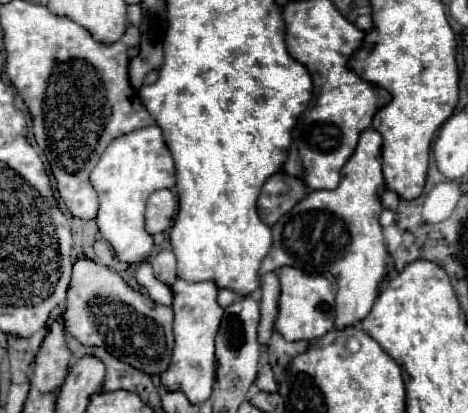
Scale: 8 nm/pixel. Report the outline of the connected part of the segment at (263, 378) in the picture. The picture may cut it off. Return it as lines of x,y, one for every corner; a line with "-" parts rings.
266,363
258,371
258,387
260,387
260,391
268,391
268,393
278,391
278,385
274,381
274,373
272,373
270,365
266,365

